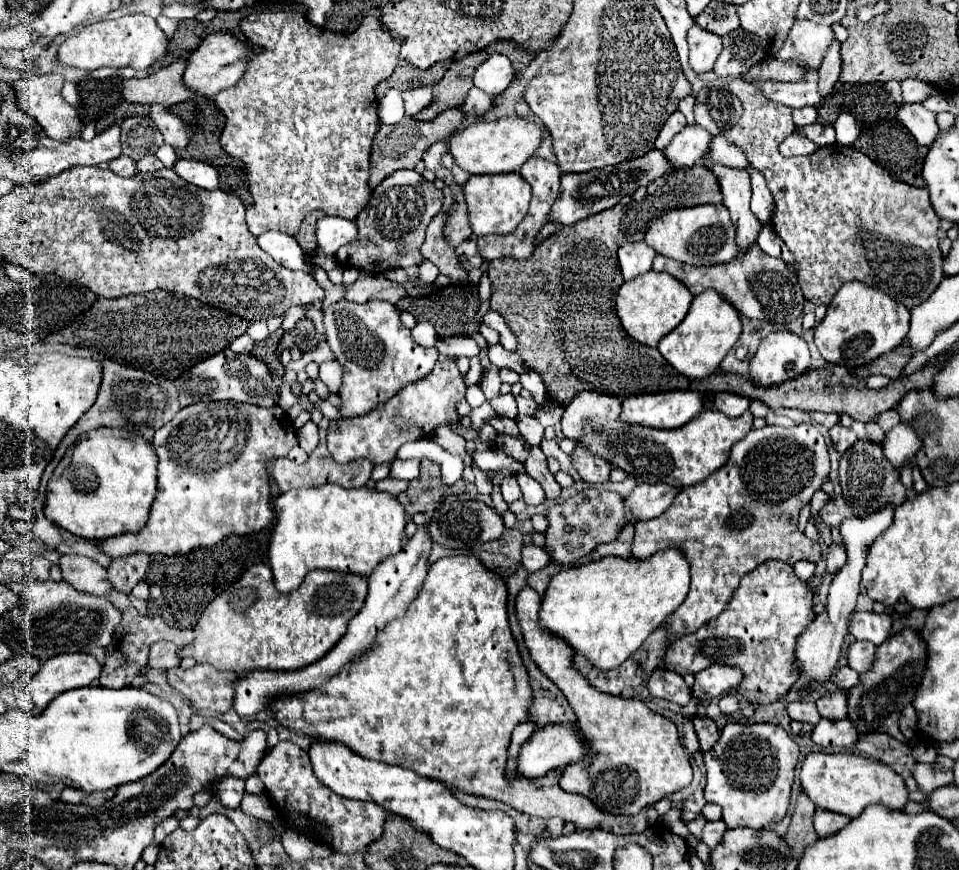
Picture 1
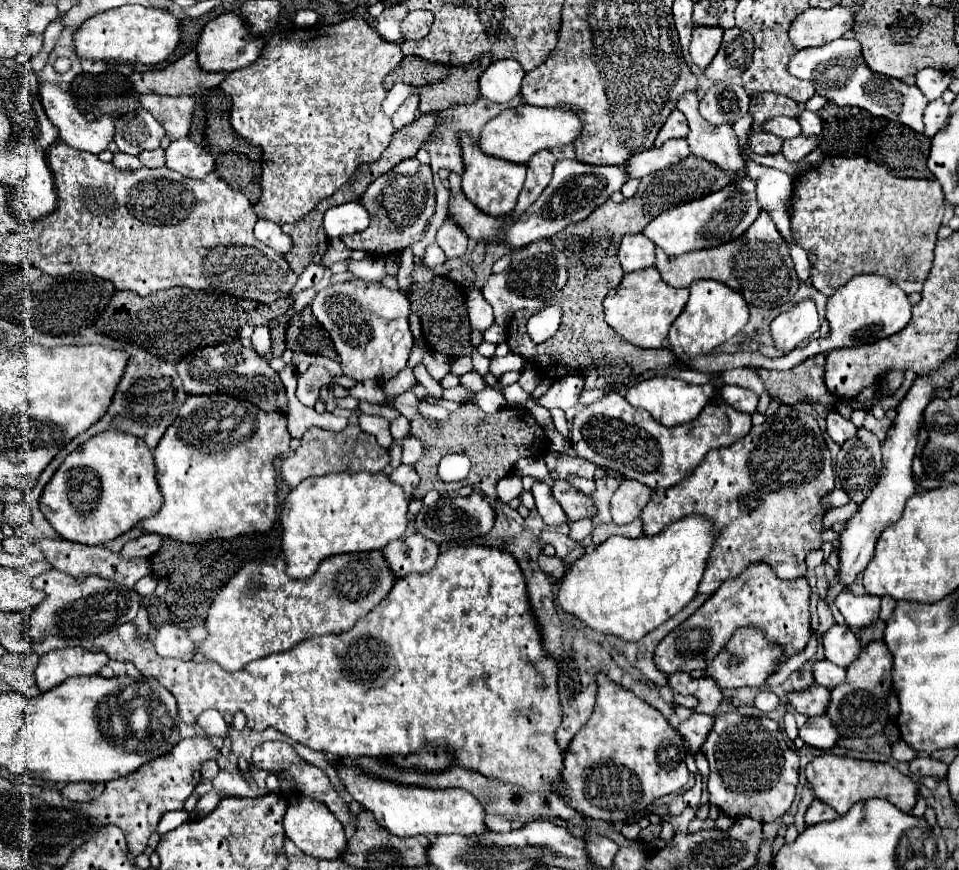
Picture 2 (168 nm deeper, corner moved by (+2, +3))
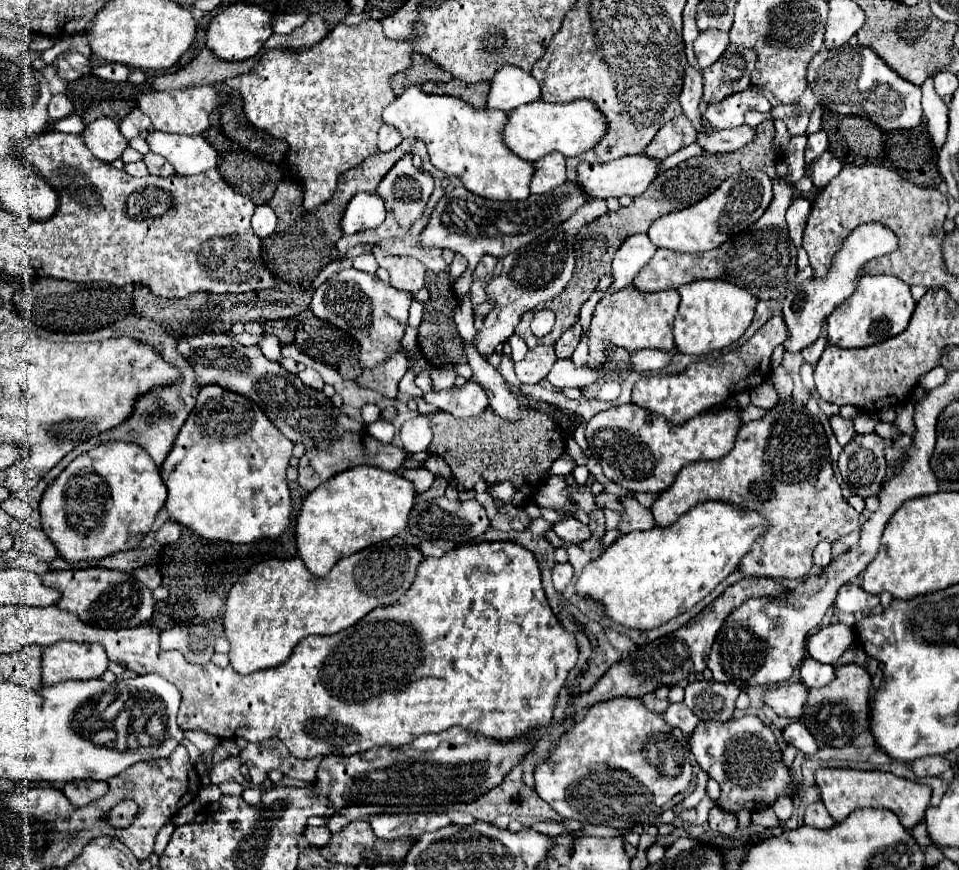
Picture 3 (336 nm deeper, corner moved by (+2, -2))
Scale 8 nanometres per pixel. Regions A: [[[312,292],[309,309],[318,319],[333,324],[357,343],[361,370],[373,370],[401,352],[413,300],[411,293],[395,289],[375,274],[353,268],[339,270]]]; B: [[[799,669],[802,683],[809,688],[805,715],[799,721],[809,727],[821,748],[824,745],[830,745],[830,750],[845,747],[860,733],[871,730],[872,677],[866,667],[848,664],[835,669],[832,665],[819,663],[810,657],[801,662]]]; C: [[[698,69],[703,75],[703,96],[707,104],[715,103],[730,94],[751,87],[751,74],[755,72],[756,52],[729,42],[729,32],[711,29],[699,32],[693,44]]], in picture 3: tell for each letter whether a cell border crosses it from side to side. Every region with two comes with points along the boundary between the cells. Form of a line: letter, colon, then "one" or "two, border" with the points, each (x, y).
A: one
B: two, border (835, 669), (831, 682), (824, 686), (809, 688)
C: two, border (730, 43), (720, 56), (702, 71)

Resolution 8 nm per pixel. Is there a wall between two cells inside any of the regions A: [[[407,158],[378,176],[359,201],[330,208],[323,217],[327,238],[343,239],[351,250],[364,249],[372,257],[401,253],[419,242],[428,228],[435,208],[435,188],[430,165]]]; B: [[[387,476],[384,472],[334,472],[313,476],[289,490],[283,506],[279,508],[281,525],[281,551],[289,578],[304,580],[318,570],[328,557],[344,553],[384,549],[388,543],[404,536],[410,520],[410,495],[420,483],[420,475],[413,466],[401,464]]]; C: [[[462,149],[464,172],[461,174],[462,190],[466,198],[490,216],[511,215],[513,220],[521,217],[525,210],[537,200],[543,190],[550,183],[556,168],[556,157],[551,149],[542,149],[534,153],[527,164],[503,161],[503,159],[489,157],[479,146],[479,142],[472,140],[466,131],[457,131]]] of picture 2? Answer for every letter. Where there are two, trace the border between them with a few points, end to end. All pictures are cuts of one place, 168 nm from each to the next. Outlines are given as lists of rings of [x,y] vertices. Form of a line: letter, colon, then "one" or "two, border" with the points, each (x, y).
A: two, border (359, 200), (369, 214), (369, 223), (361, 231), (347, 234), (342, 238)
B: two, border (389, 476), (389, 479), (394, 481), (409, 496)
C: two, border (526, 164), (526, 175), (515, 206), (510, 212), (511, 214)

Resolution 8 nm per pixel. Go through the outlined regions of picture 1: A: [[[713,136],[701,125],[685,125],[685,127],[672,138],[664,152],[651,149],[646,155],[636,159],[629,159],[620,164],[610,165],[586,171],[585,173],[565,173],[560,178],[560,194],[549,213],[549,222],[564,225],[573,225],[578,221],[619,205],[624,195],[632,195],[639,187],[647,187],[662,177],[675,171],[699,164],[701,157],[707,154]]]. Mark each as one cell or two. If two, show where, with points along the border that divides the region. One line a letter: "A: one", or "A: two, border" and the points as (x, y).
A: two, border (663, 152), (668, 160), (681, 169)

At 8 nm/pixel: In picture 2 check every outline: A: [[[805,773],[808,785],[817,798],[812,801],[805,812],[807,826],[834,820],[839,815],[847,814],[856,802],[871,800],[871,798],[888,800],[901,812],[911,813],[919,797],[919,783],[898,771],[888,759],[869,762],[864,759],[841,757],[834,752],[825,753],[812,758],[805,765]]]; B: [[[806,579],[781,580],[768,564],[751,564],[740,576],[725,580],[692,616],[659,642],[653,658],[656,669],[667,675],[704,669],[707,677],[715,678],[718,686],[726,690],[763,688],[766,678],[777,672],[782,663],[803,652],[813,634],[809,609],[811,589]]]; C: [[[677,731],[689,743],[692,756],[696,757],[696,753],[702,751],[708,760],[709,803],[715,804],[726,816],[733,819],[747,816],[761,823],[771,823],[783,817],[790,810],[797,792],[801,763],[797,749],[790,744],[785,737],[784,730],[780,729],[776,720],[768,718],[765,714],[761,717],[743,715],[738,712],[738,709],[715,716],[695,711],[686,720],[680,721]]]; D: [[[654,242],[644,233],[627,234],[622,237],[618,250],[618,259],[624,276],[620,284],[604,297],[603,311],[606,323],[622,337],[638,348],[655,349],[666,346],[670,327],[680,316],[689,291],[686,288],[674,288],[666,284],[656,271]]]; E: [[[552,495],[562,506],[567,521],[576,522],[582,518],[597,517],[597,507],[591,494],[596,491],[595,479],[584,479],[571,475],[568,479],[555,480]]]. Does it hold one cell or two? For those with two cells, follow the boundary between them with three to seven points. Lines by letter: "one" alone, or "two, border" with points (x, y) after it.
A: two, border (817, 799), (827, 803), (839, 814)
B: two, border (782, 662), (782, 647), (758, 626), (749, 624), (740, 626), (727, 639), (706, 669)
C: two, border (715, 716), (713, 724), (699, 748), (700, 750)
D: two, border (654, 267), (650, 266), (624, 273)
E: two, border (566, 479), (584, 493), (590, 495)

